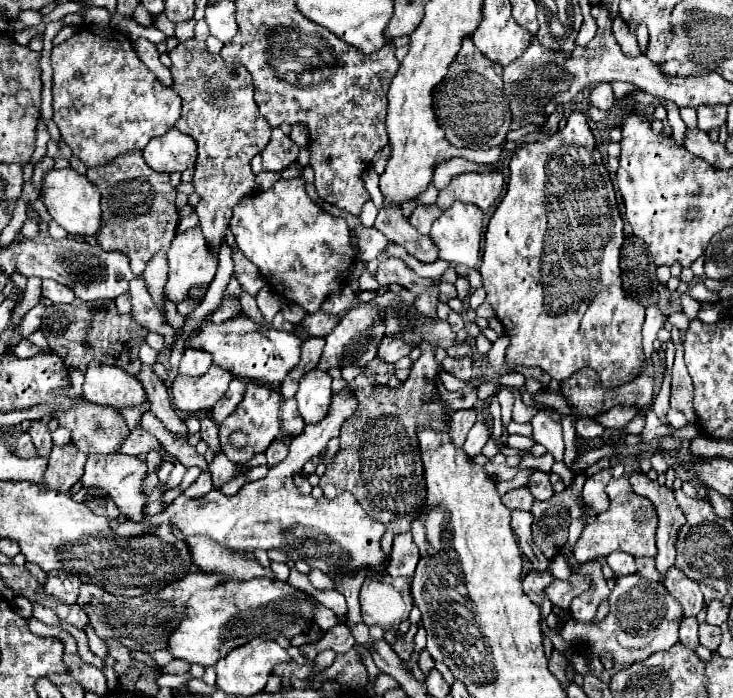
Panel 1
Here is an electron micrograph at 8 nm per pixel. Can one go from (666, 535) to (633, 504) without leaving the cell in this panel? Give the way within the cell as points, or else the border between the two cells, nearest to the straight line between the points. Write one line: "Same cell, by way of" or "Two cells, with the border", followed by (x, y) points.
Two cells, with the border (628, 477), (633, 491), (637, 495), (649, 499), (653, 503), (653, 507), (655, 507), (658, 515), (658, 527), (656, 530), (658, 553), (654, 558)

